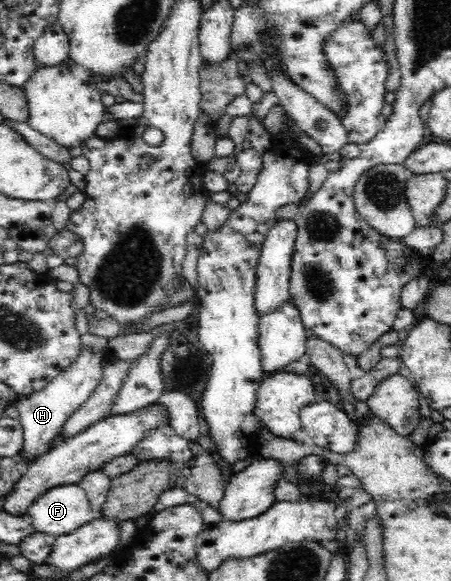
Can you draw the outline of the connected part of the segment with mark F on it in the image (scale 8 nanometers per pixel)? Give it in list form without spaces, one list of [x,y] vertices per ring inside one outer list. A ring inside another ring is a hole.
[[[78,484],[59,485],[41,494],[26,513],[36,532],[65,536],[101,517],[91,509],[86,491]]]

